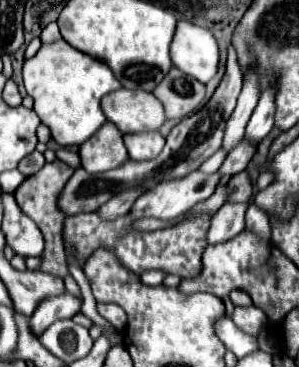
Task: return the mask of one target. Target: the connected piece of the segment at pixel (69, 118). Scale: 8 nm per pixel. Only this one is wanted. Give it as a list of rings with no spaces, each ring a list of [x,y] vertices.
[[[63,39],[51,45],[41,45],[37,55],[25,61],[23,81],[27,93],[35,99],[35,113],[41,123],[51,129],[51,137],[59,145],[81,145],[95,135],[107,121],[101,111],[101,99],[121,87],[103,61],[77,51]]]

